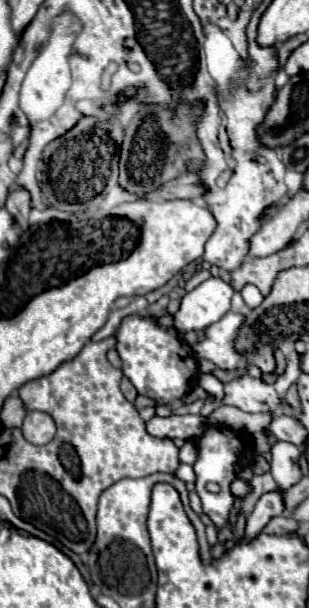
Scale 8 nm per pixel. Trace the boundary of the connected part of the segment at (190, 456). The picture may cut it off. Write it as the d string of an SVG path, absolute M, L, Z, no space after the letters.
M186 441L184 447L180 449L180 463L186 463L186 465L194 465L198 459L198 453L196 453L196 447L194 443Z

